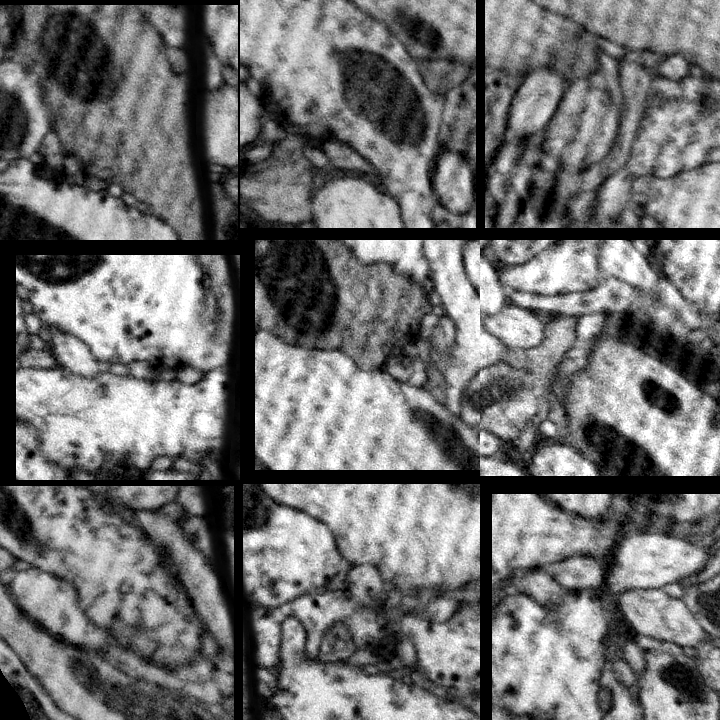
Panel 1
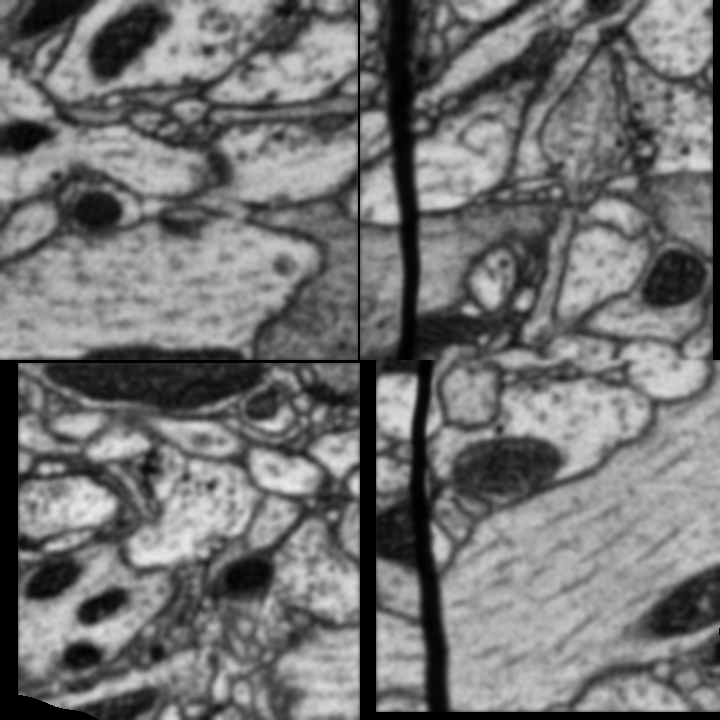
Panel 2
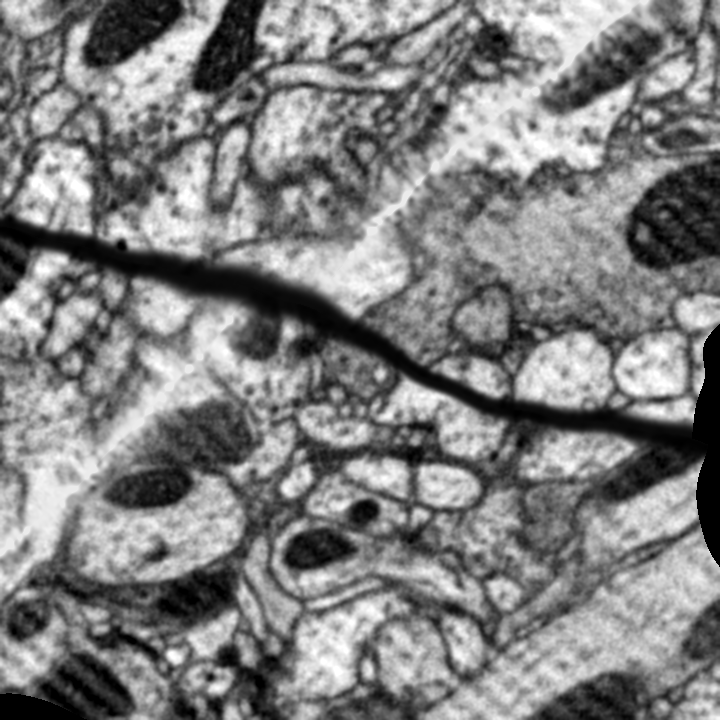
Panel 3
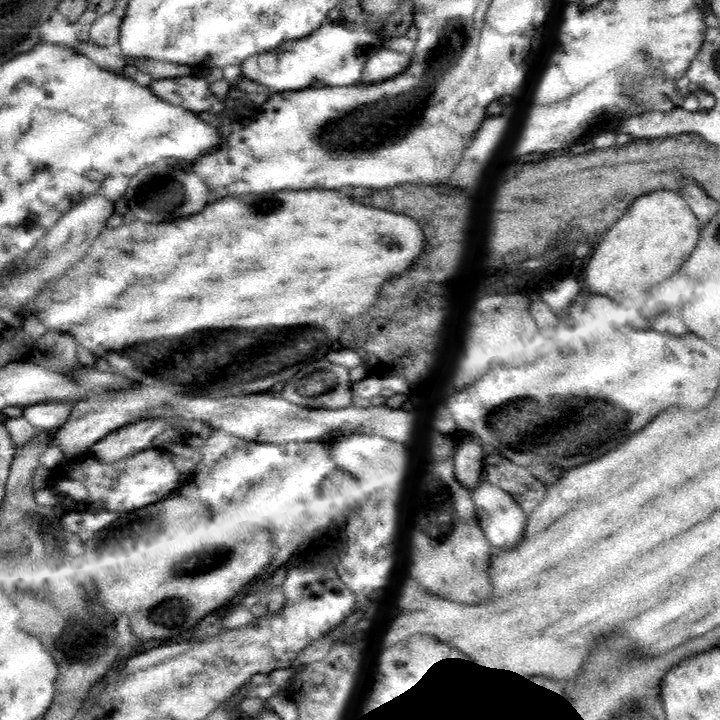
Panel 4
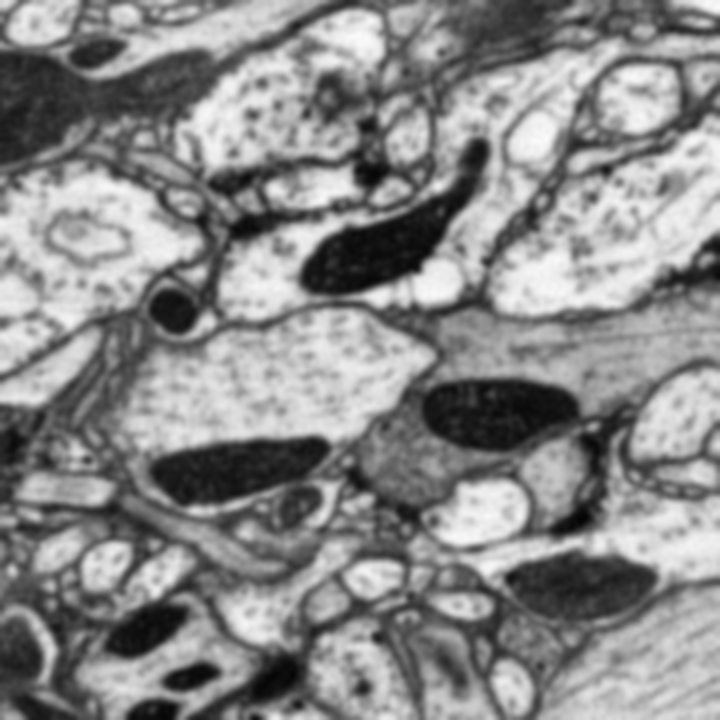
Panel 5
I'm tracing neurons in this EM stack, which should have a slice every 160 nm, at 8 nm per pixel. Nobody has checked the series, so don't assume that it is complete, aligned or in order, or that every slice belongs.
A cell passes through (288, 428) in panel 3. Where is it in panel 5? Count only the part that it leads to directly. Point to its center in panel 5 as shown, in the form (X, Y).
(322, 608)

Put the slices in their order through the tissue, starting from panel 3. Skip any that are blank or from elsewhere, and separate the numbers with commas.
3, 1, 5, 4, 2

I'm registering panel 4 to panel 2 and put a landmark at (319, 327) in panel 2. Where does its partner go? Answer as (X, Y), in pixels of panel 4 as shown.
(397, 308)

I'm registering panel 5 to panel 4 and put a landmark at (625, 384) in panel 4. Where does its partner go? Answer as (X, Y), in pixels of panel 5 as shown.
(643, 546)

